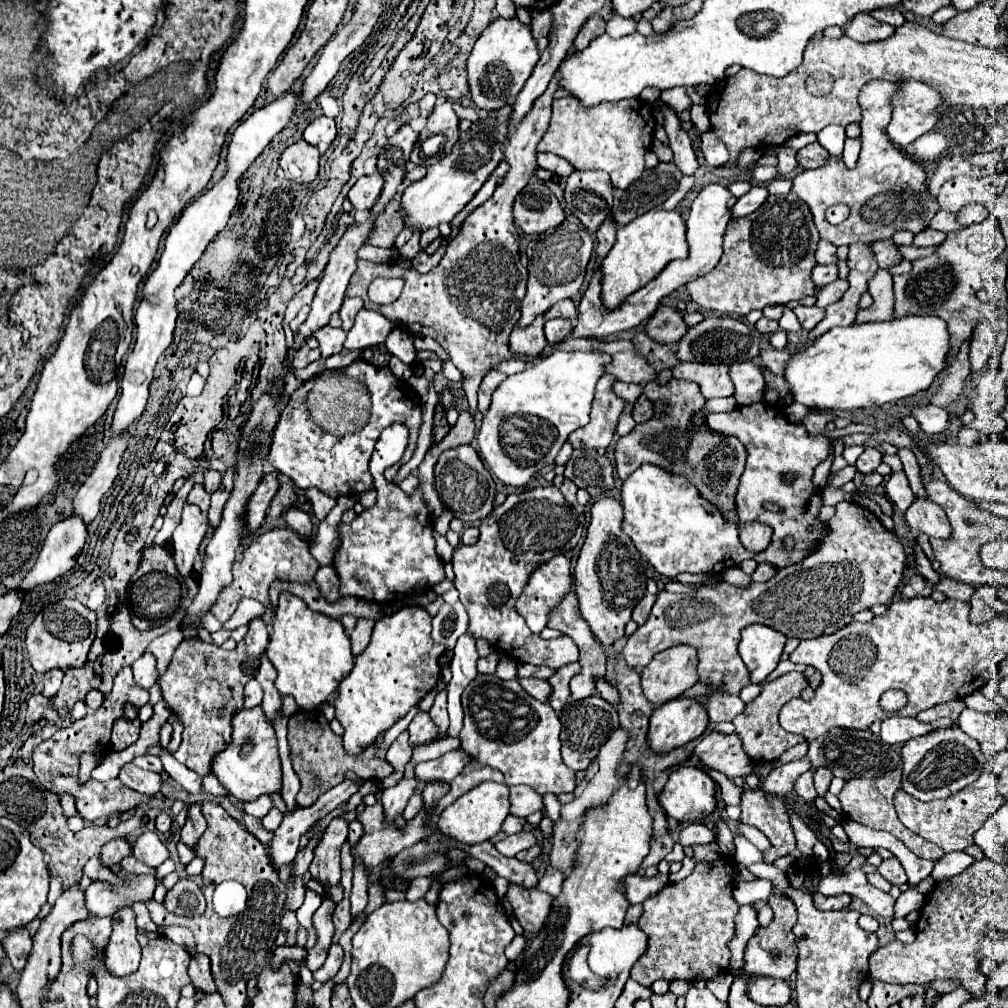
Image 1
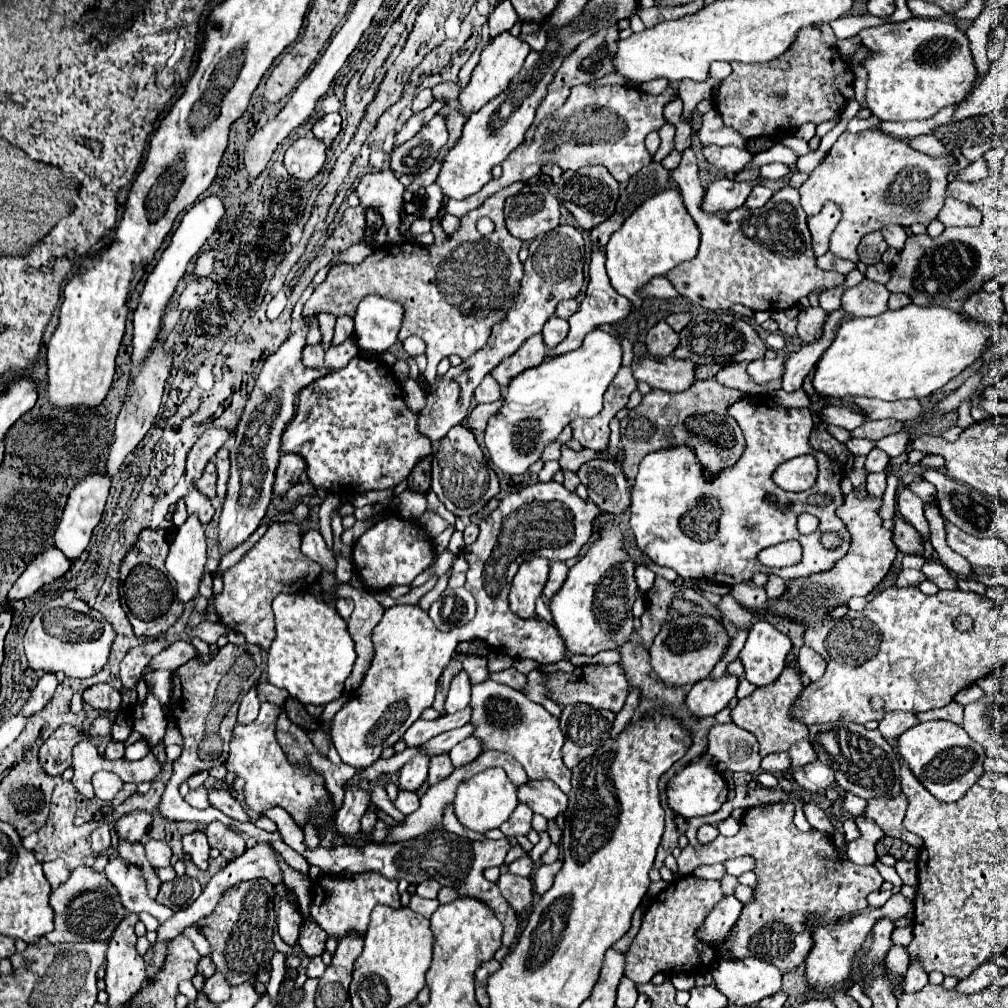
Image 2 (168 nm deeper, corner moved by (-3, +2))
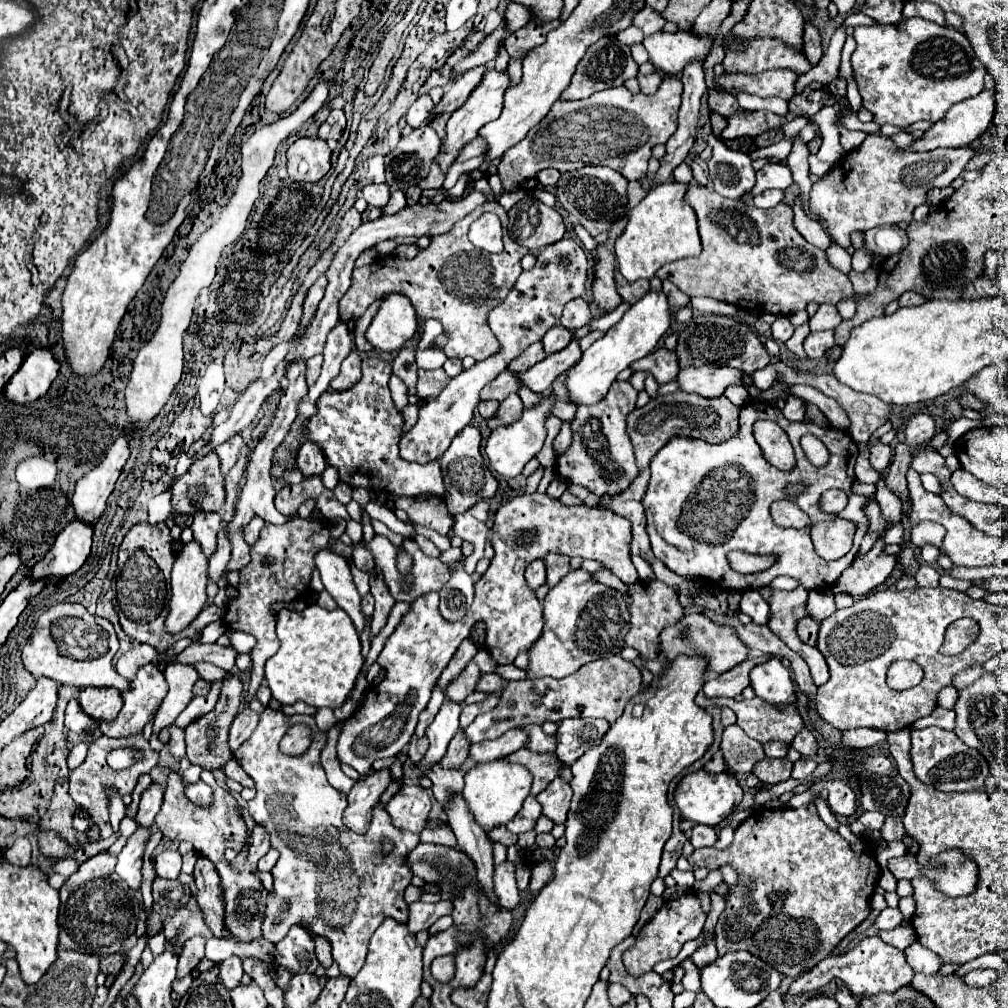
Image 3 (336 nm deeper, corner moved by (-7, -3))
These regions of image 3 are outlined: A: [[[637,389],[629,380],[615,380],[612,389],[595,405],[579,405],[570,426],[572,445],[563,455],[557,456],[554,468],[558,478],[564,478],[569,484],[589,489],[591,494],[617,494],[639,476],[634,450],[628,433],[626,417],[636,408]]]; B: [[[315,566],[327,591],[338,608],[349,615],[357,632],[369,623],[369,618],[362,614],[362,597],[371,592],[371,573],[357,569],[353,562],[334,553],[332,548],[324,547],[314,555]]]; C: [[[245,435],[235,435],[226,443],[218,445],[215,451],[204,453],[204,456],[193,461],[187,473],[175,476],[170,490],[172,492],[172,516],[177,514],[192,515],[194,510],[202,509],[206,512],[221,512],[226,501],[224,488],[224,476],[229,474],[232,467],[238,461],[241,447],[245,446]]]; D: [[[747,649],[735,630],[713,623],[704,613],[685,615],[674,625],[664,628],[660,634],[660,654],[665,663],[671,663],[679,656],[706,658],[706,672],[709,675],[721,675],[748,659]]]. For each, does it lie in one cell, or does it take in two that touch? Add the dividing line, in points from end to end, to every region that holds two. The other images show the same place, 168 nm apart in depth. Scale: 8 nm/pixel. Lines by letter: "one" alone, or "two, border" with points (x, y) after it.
A: one
B: two, border (350, 561), (351, 579), (361, 597)
C: two, border (215, 451), (214, 453), (219, 460), (219, 469), (224, 475)
D: one

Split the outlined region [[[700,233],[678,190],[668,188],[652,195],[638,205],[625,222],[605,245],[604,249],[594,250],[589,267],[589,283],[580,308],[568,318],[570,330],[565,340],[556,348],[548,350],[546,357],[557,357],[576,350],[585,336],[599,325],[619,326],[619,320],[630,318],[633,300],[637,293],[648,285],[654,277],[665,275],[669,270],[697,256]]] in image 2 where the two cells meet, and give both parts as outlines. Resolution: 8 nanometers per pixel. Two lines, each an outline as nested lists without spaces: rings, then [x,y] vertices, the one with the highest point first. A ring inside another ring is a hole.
[[[668,188],[652,195],[638,205],[604,248],[605,269],[611,286],[630,302],[637,300],[637,293],[654,277],[665,275],[669,270],[697,256],[700,233],[678,190]]]
[[[596,249],[592,253],[589,267],[589,283],[587,284],[587,290],[585,290],[585,298],[580,303],[579,310],[568,318],[570,330],[567,333],[567,337],[556,348],[547,351],[547,358],[561,356],[576,350],[578,346],[581,346],[585,336],[589,332],[596,330],[599,325],[612,324],[619,326],[619,320],[627,318],[627,314],[630,318],[632,314],[632,303],[628,298],[614,291],[613,286],[611,286],[609,275],[607,275],[605,269],[604,249]]]

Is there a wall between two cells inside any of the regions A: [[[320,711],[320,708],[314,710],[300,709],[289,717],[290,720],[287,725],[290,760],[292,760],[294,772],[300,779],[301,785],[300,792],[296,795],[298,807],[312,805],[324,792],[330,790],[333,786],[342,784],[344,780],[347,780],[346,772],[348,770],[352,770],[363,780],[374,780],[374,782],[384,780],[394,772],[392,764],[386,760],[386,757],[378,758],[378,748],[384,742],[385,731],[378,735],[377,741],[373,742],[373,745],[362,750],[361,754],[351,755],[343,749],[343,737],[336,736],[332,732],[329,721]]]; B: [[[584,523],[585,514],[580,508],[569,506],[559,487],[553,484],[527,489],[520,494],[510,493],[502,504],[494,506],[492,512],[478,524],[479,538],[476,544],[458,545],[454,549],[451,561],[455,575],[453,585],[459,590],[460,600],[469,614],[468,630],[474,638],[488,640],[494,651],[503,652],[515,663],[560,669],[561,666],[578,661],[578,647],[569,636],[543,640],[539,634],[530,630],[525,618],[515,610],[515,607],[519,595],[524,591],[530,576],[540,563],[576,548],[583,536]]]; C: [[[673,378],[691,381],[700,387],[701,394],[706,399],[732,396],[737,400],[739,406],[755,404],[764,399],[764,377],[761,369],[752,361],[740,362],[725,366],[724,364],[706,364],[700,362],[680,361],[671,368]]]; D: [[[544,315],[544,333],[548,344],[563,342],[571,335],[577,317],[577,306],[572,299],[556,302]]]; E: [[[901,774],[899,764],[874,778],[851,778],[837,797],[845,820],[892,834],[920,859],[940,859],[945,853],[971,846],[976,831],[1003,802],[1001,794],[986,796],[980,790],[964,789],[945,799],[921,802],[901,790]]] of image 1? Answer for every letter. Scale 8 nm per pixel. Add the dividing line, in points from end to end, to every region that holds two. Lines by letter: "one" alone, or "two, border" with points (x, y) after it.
A: one
B: one
C: two, border (729, 367), (728, 375), (734, 389), (733, 395)
D: two, border (545, 321), (563, 317), (573, 322)
E: two, border (900, 789), (892, 798), (897, 817), (921, 837), (937, 843), (945, 852)

